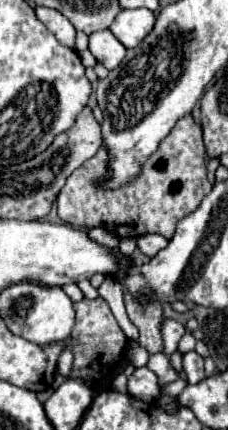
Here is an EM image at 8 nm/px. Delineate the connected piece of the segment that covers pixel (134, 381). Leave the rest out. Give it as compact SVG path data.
M147 367L135 369L127 381L127 387L129 387L129 393L141 401L157 401L157 397L161 395L161 389L157 385L157 377Z

